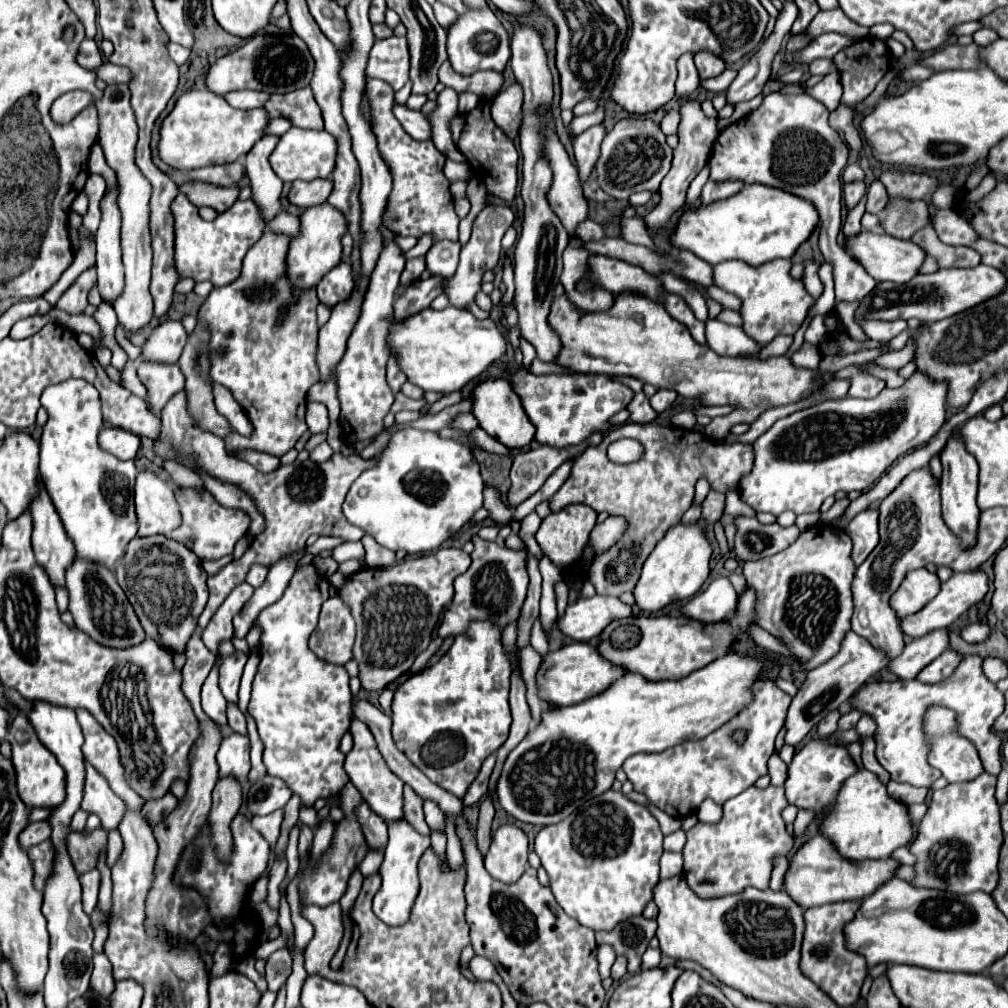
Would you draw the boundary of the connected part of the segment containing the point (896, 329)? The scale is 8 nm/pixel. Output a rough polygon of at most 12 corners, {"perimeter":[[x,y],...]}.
{"perimeter":[[907,321],[856,322],[872,340],[891,341]]}

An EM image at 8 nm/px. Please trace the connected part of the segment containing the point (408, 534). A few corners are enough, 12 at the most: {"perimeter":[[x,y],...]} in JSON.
{"perimeter":[[396,432],[344,516],[426,554],[482,508],[470,448]]}

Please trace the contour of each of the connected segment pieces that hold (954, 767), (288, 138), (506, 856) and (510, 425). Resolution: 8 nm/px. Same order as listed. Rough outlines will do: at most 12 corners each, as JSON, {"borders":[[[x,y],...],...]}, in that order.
{"borders":[[[928,709],[930,764],[948,782],[984,770],[974,744],[952,732],[954,711]],[[290,128],[270,156],[284,182],[330,178],[338,142]],[[500,826],[484,856],[488,874],[504,884],[528,864],[528,838]],[[508,380],[474,388],[472,414],[508,448],[524,448],[534,426]]]}

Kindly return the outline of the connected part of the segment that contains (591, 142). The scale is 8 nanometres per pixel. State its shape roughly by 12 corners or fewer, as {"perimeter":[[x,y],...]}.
{"perimeter":[[596,124],[574,138],[582,182],[598,160],[606,126]]}

